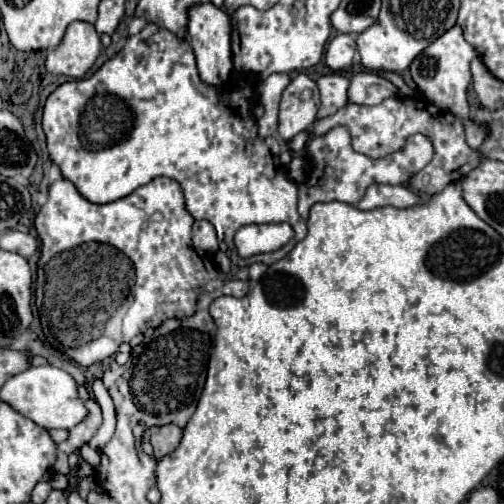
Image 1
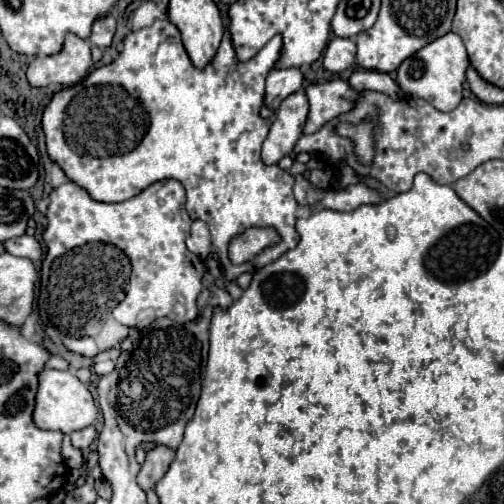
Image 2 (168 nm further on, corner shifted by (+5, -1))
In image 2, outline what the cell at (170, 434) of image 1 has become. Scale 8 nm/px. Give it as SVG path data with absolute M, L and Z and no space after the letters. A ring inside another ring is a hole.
M156 445L154 449L150 449L146 455L146 461L138 473L138 485L144 491L154 489L154 485L164 477L164 473L168 471L172 461L174 461L172 449L164 447L164 445Z

